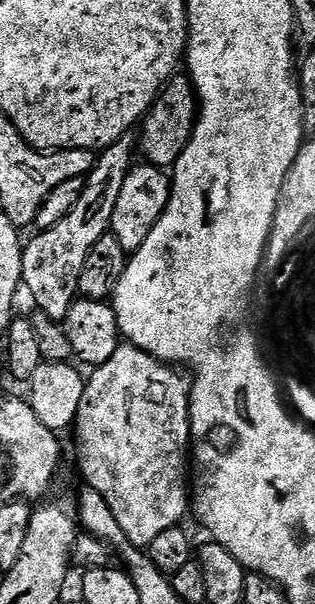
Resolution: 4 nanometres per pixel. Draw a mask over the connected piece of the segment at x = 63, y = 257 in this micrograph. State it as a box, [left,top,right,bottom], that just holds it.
[22,132,138,322]

